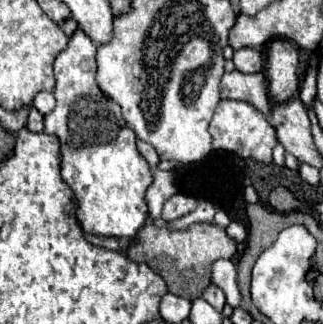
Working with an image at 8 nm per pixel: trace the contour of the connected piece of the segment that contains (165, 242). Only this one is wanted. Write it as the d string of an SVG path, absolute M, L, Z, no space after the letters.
M145 222L137 232L137 244L131 244L123 254L133 262L145 262L155 274L167 282L167 290L175 296L195 300L203 296L203 290L211 284L211 264L219 258L231 258L237 252L235 240L231 240L223 228L215 224L193 224L187 230L157 228L153 222Z

